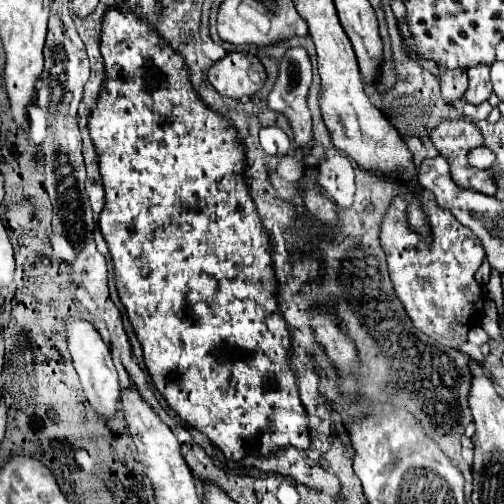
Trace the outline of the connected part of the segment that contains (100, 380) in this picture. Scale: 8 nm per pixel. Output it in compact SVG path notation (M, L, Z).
M69 316L69 318L65 318L65 328L67 328L67 344L69 344L71 358L73 358L73 366L81 378L87 400L101 416L111 418L119 406L119 378L117 378L117 370L111 360L111 352L109 352L107 344L103 342L103 338L95 330L95 326L87 320Z

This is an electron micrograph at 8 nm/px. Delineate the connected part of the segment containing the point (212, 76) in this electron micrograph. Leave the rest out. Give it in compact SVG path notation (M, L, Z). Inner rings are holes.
M231 52L223 60L215 62L209 70L209 82L213 88L229 98L253 96L261 90L267 74L257 56Z

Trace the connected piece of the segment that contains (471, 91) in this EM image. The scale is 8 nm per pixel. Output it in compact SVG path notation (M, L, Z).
M473 66L467 70L469 74L469 88L465 92L465 100L469 104L483 104L489 100L493 88L489 80L489 68L491 66Z

